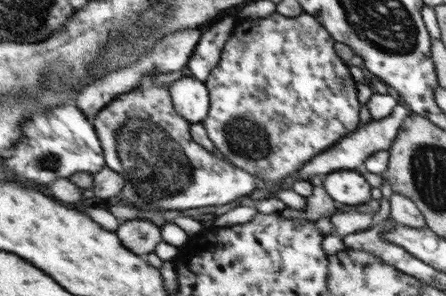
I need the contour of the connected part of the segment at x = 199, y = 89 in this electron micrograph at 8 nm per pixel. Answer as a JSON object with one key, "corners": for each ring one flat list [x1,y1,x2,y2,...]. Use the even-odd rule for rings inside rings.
{"corners":[[183,75,169,85,175,108,192,123,203,122,211,110,211,91,193,75]]}

